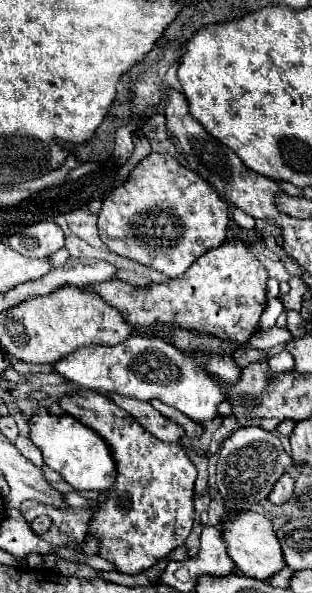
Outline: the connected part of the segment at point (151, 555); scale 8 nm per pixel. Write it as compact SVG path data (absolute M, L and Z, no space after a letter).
M78 390L70 396L62 396L58 404L64 412L68 412L88 428L98 432L110 444L112 456L116 460L116 470L118 470L116 484L108 490L108 500L98 506L98 512L92 516L88 524L88 530L102 542L100 556L112 562L122 574L138 574L142 570L148 570L158 560L166 558L174 548L178 548L192 530L194 524L192 494L194 494L194 480L196 480L194 464L190 462L186 450L180 444L166 444L154 438L128 412L118 408L106 394L98 394L92 390Z

